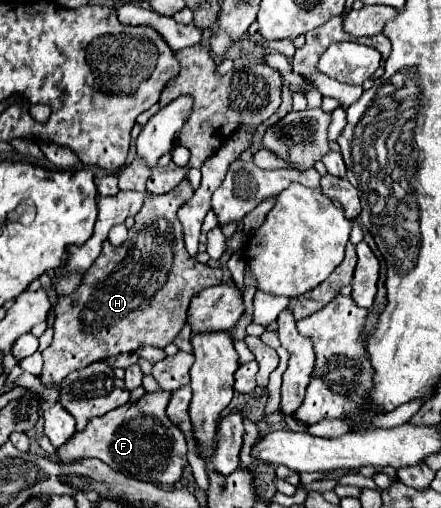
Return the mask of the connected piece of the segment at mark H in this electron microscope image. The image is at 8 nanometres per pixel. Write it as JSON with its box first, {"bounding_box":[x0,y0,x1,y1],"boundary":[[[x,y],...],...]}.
{"bounding_box":[41,177,223,385],"boundary":[[[189,177],[183,179],[173,191],[155,195],[147,191],[147,201],[143,203],[141,211],[135,215],[135,225],[129,229],[129,237],[121,245],[111,245],[109,241],[103,243],[103,251],[95,265],[83,275],[81,285],[71,295],[59,295],[55,305],[55,335],[53,343],[43,351],[43,373],[41,373],[41,385],[59,385],[69,373],[87,367],[89,363],[101,361],[111,355],[119,353],[133,353],[141,345],[151,347],[167,347],[173,343],[173,339],[179,335],[179,331],[185,327],[185,315],[189,301],[199,291],[219,285],[223,281],[223,271],[199,263],[195,257],[187,255],[181,223],[177,221],[177,209],[191,199],[193,187],[189,183]]]}

